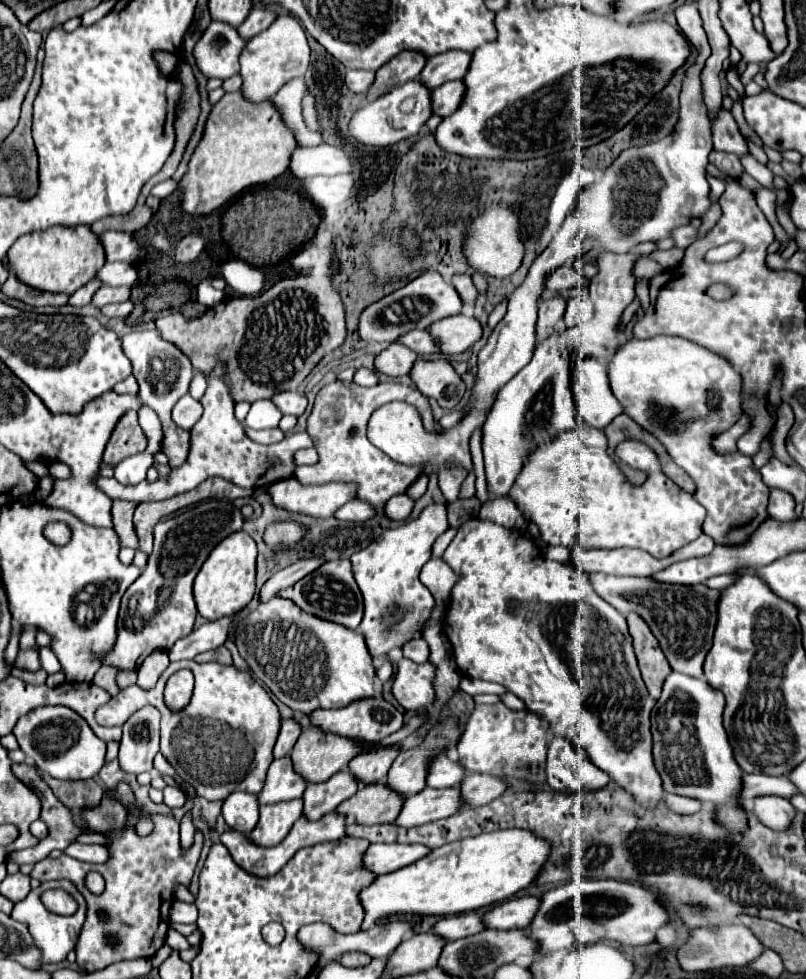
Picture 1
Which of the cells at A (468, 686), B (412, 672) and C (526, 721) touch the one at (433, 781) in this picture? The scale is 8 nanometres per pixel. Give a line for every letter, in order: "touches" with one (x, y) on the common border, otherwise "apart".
A: apart
B: apart
C: touches (461, 765)

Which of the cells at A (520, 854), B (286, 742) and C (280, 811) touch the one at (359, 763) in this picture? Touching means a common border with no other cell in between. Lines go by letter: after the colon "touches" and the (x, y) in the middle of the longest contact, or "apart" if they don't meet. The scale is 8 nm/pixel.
A: apart
B: apart
C: apart

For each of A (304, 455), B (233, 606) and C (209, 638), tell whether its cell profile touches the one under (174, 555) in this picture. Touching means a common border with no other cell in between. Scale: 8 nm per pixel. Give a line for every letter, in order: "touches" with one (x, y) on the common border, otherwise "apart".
A: apart
B: touches (201, 566)
C: touches (179, 638)

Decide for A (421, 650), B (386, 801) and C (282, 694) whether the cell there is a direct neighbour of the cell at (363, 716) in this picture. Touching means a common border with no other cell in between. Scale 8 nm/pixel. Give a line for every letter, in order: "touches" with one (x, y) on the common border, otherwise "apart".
A: apart
B: apart
C: touches (343, 706)

